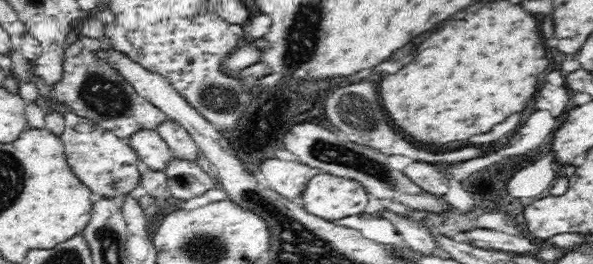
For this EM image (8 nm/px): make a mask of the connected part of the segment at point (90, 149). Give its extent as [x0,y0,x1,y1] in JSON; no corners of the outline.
[59,114,142,200]

